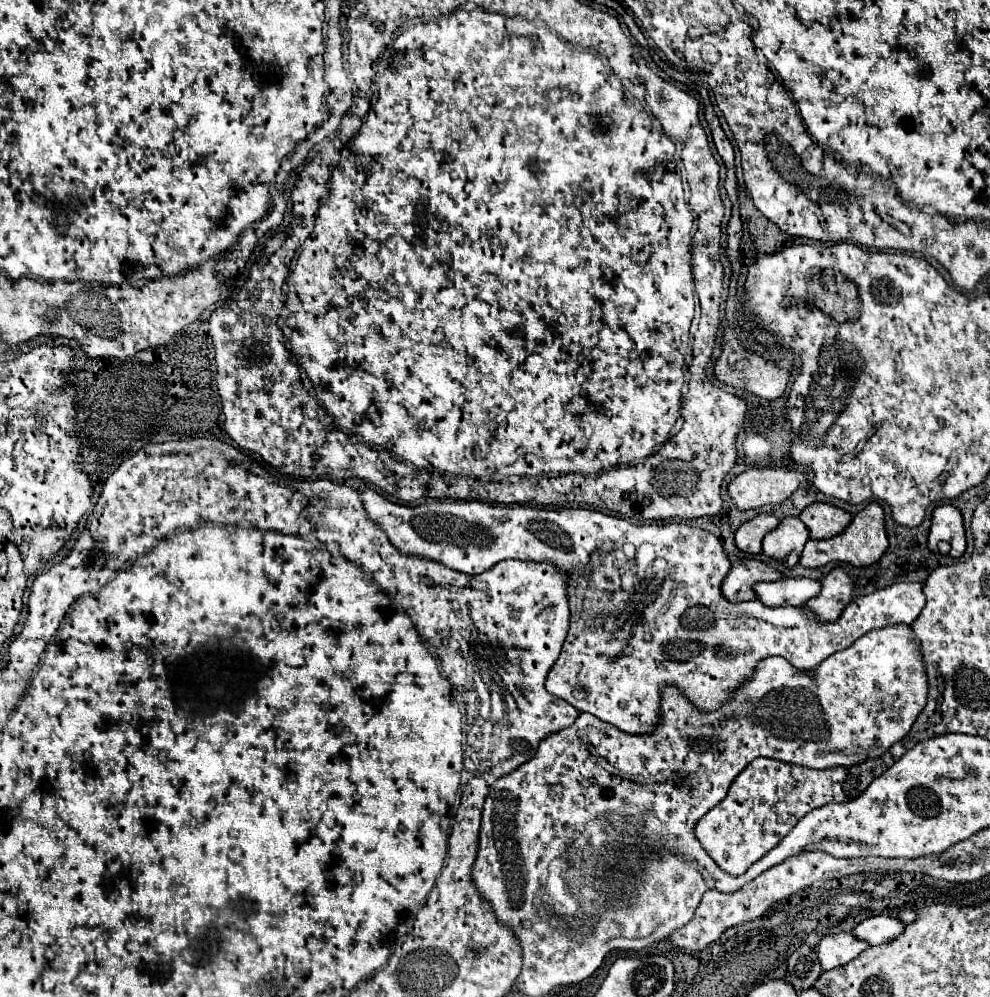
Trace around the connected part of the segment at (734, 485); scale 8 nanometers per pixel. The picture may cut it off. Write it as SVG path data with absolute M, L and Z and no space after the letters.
M749 469L731 481L729 495L741 511L747 511L785 501L801 481L805 481L805 473L795 469Z

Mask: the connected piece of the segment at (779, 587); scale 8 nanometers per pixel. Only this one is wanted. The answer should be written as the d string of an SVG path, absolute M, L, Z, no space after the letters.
M805 577L797 579L779 579L771 583L757 583L755 593L761 603L767 603L769 607L781 607L781 605L805 605L809 599L817 597L821 591L821 583Z

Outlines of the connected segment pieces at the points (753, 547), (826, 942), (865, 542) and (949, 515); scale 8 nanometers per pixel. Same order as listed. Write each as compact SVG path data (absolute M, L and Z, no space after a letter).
M757 515L751 521L745 521L737 531L735 531L735 545L751 555L761 553L761 541L763 537L779 525L779 519L773 515Z
M837 933L837 935L827 935L819 941L817 957L823 971L831 971L835 967L847 965L865 949L867 943L855 939L853 933Z
M869 503L863 511L859 511L853 517L853 521L849 523L849 527L843 533L839 533L831 539L823 539L823 541L809 539L805 543L799 563L805 567L823 567L831 561L843 561L843 563L851 563L855 567L867 567L875 561L879 561L887 547L889 547L889 539L885 533L885 513L879 503Z
M941 505L933 511L929 549L937 553L937 543L947 541L951 545L951 557L961 557L965 553L965 527L961 511L953 505Z

